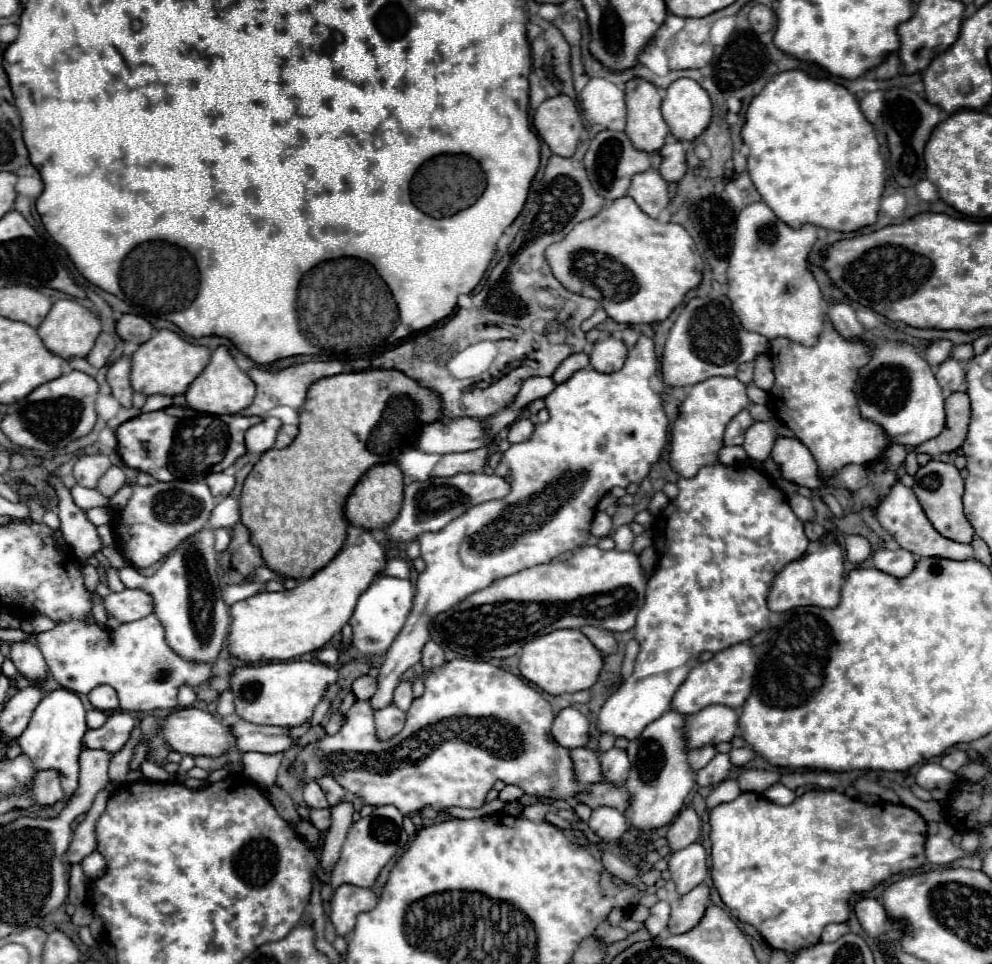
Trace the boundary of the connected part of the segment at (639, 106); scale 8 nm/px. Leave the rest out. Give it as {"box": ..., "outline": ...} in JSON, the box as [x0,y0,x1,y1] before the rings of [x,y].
{"box":[625,79,669,151],"outline":[[[645,79],[627,81],[627,129],[625,133],[641,151],[659,151],[667,137],[669,127],[661,117],[661,95],[657,87]]]}

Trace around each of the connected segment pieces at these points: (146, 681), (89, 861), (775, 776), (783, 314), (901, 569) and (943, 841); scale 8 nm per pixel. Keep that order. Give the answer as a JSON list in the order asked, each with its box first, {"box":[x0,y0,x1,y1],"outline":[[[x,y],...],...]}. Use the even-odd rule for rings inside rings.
[{"box":[35,613,213,713],"outline":[[[151,613],[139,621],[121,623],[117,629],[103,629],[89,617],[57,623],[51,631],[35,635],[55,681],[75,693],[89,693],[97,685],[111,685],[127,713],[149,713],[155,709],[175,709],[181,685],[199,687],[213,677],[213,663],[195,663],[171,651],[159,619]]]},{"box":[81,851,105,879],"outline":[[[93,851],[81,861],[81,867],[89,879],[99,879],[105,873],[105,859],[103,855],[99,855],[99,851]]]},{"box":[737,767,781,793],"outline":[[[743,767],[737,773],[739,787],[743,791],[755,791],[755,793],[763,793],[767,787],[771,787],[779,779],[781,779],[779,771],[763,771],[763,769],[745,769]]]},{"box":[729,201,827,345],"outline":[[[763,201],[747,205],[737,217],[735,245],[729,259],[729,291],[731,307],[747,331],[765,335],[767,339],[787,337],[801,345],[815,345],[827,321],[823,295],[809,271],[809,251],[817,239],[815,225],[799,229],[783,223]]]},{"box":[873,549,915,577],"outline":[[[879,549],[875,555],[873,555],[873,565],[875,569],[883,571],[883,573],[889,573],[893,577],[907,577],[913,567],[915,567],[915,557],[909,553],[909,551],[903,551],[903,549]]]},{"box":[925,821,965,867],"outline":[[[943,821],[943,823],[939,823],[939,833],[927,837],[925,857],[927,857],[929,863],[943,867],[943,865],[949,865],[951,861],[955,861],[955,859],[959,859],[959,857],[965,855],[959,847],[955,847],[951,843],[949,837],[953,833],[955,833],[955,829],[947,821]]]}]

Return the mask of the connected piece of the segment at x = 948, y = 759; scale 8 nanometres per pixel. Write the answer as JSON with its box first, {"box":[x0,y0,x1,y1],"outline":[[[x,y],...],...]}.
{"box":[941,749,971,771],"outline":[[[957,749],[957,751],[953,751],[953,753],[945,753],[945,755],[943,755],[943,759],[941,759],[941,765],[943,765],[943,767],[947,767],[949,771],[957,771],[959,767],[963,767],[963,765],[965,765],[965,763],[969,763],[969,761],[971,761],[969,753],[967,753],[967,751]]]}

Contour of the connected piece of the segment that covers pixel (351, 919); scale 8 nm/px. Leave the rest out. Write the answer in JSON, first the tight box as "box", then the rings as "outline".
{"box":[331,885,377,935],"outline":[[[339,885],[331,899],[331,923],[337,935],[347,935],[355,927],[355,919],[363,911],[371,911],[375,907],[377,895],[373,889],[355,887],[355,885]]]}

